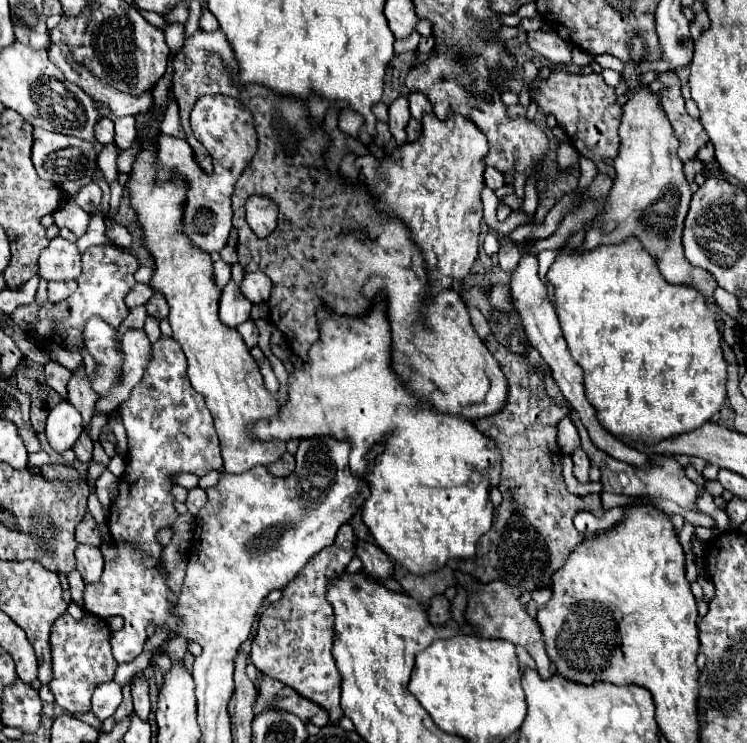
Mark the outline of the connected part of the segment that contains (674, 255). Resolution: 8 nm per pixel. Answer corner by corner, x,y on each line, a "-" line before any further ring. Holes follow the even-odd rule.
636,35
628,51
630,51
630,61
624,63
624,71
622,71
622,77
626,81
628,101
624,105
622,125
620,125
622,145
618,157
614,159
614,167
618,175
614,179
612,191
608,193
604,213
594,219
594,227
586,233
584,249
594,249
604,243
620,243
626,237
638,237
642,245
658,259
658,269
668,283
692,285
700,293
712,297
714,289
718,287
712,275
708,275
708,271
702,271
700,267
692,267
684,259
680,239
682,239
684,217
688,213
692,189
684,175
684,163
680,163
680,157
676,155
680,143
672,131
672,125
668,123
660,97
654,91
650,91
648,85
642,85
642,75
638,73
638,65
644,61
646,55
644,39
-
608,221
618,223
612,233
602,231
602,225
606,225

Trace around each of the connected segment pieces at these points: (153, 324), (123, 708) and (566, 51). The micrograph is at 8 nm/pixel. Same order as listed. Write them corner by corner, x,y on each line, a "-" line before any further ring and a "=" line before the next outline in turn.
146,317
146,323
144,323
144,331
148,335
148,339
152,343
156,343
160,339
160,327
158,327
158,321
154,321
152,317
=
126,683
122,687
122,693
124,693
124,699
120,703
120,707
116,709
114,713
114,723
120,723
124,717
128,717
132,713
132,695
130,695
130,683
=
544,31
532,33
528,39
528,45
530,45
530,49
544,55
552,63
570,63
572,49
556,33
544,33

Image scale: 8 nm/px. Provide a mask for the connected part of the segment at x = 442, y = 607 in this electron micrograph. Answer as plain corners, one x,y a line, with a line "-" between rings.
444,595
432,597
432,603
428,607
430,623
434,625
446,625
450,621
450,601

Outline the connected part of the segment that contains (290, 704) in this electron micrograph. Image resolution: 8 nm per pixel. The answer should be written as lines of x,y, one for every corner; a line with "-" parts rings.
262,675
258,695
254,701
254,715
260,715
268,709
274,711
288,711
298,715
304,723
314,723
316,727
328,725
328,715
322,707
316,703
308,703
308,699
300,697
292,687
286,687
284,683

